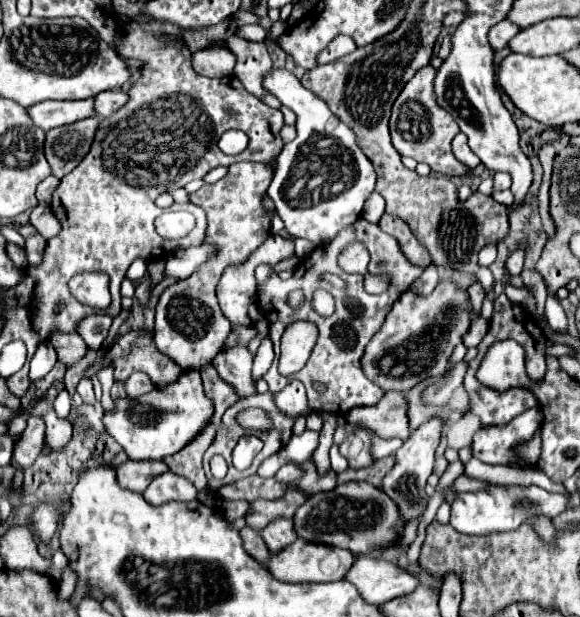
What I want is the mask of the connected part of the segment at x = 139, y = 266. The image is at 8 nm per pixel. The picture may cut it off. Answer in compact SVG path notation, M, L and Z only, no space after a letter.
M137 258L137 260L135 260L127 270L126 276L131 281L134 281L141 279L146 272L147 272L147 261L141 258Z

